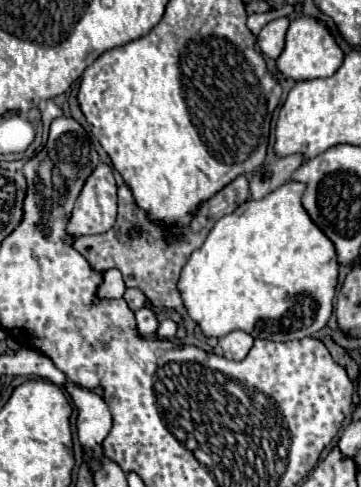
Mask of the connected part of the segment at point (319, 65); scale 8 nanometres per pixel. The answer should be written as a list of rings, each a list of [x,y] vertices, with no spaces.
[[[296,17],[286,33],[286,47],[282,51],[282,55],[276,59],[278,69],[296,79],[316,79],[316,77],[330,77],[332,73],[336,73],[336,69],[342,65],[344,53],[340,49],[340,45],[336,43],[336,37],[330,33],[330,29],[326,27],[324,21],[320,21],[318,17]]]

